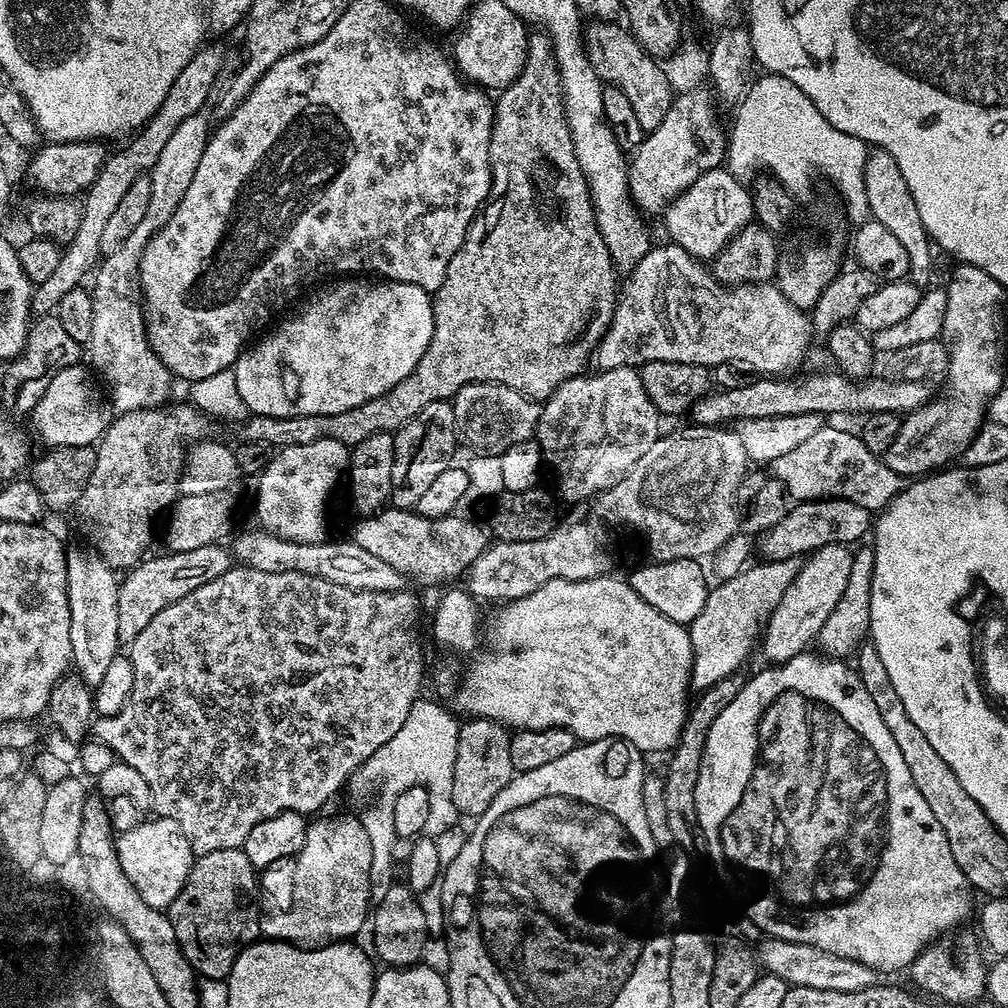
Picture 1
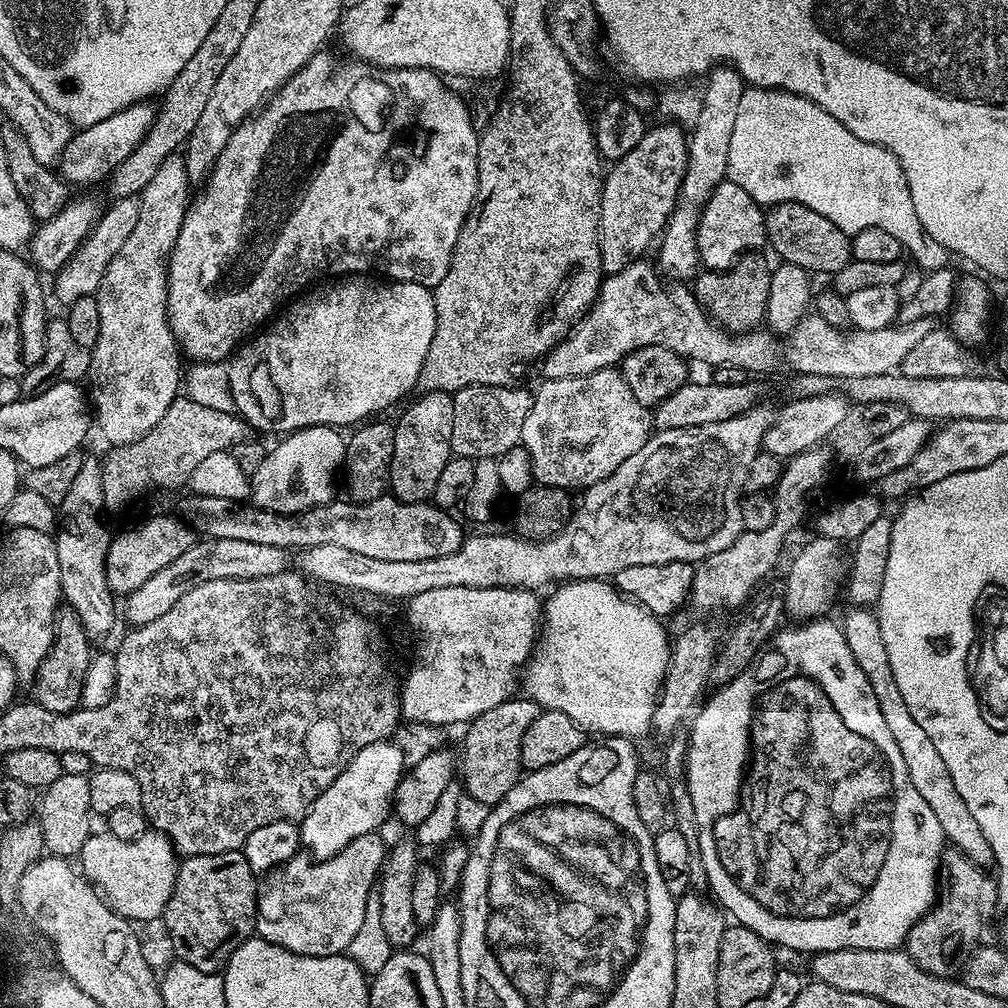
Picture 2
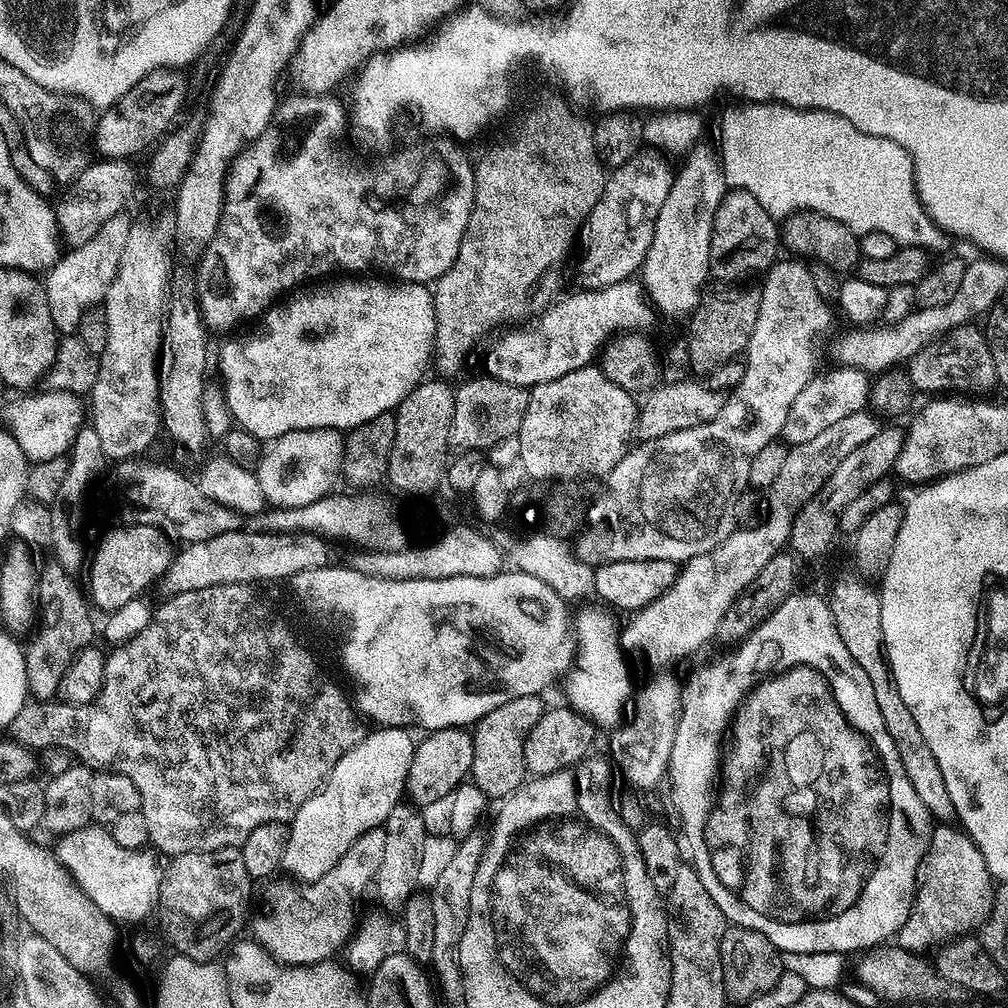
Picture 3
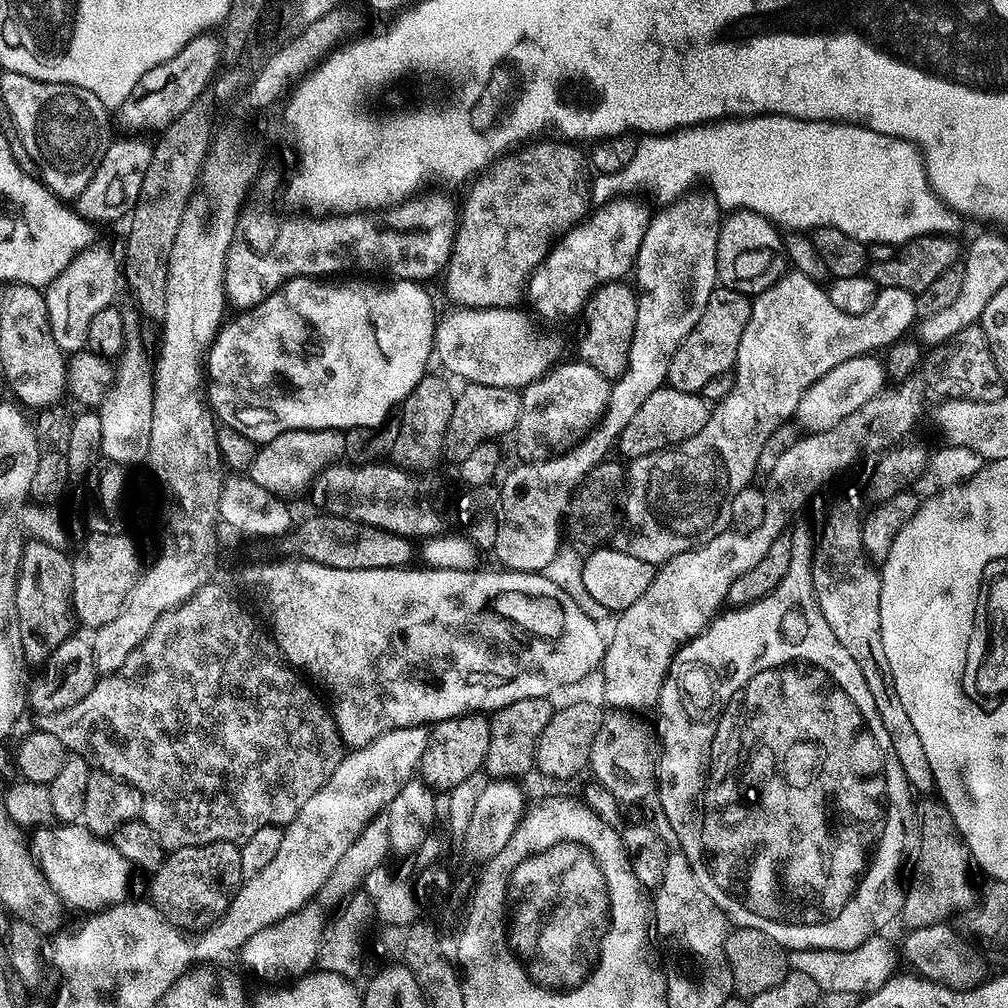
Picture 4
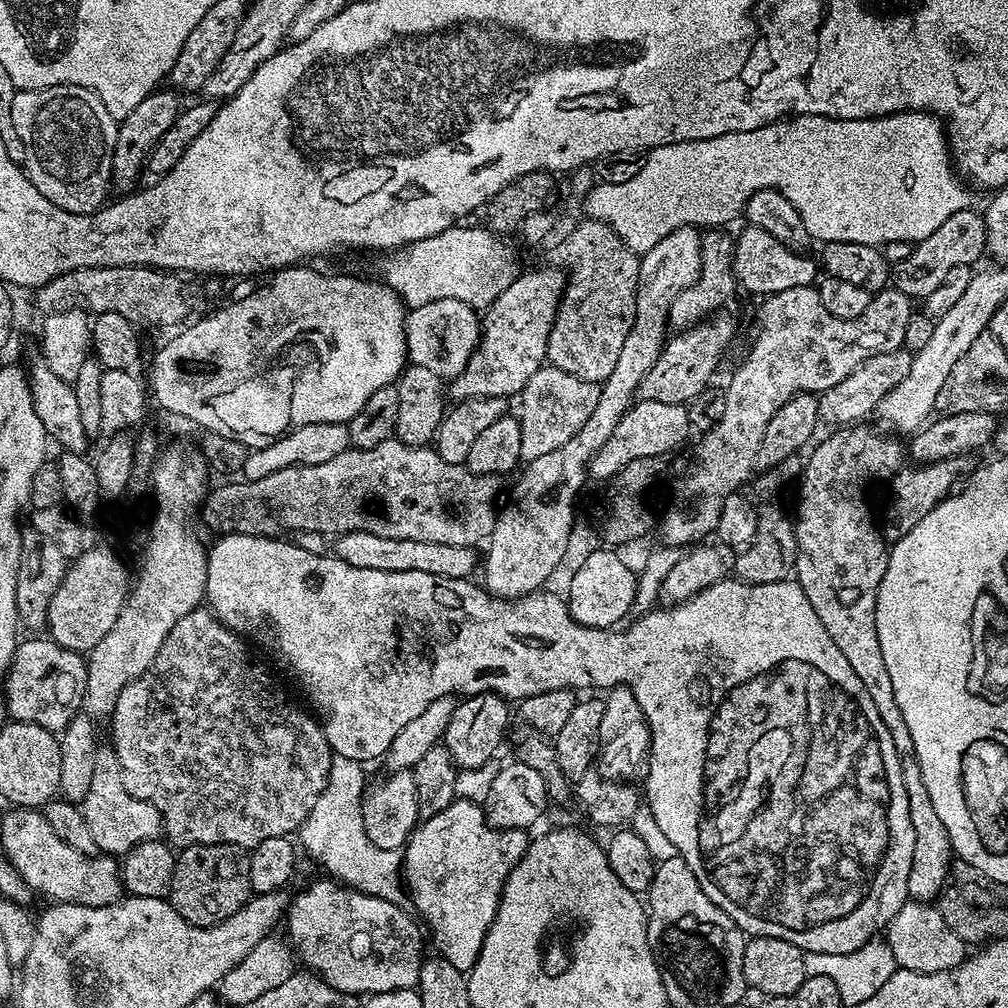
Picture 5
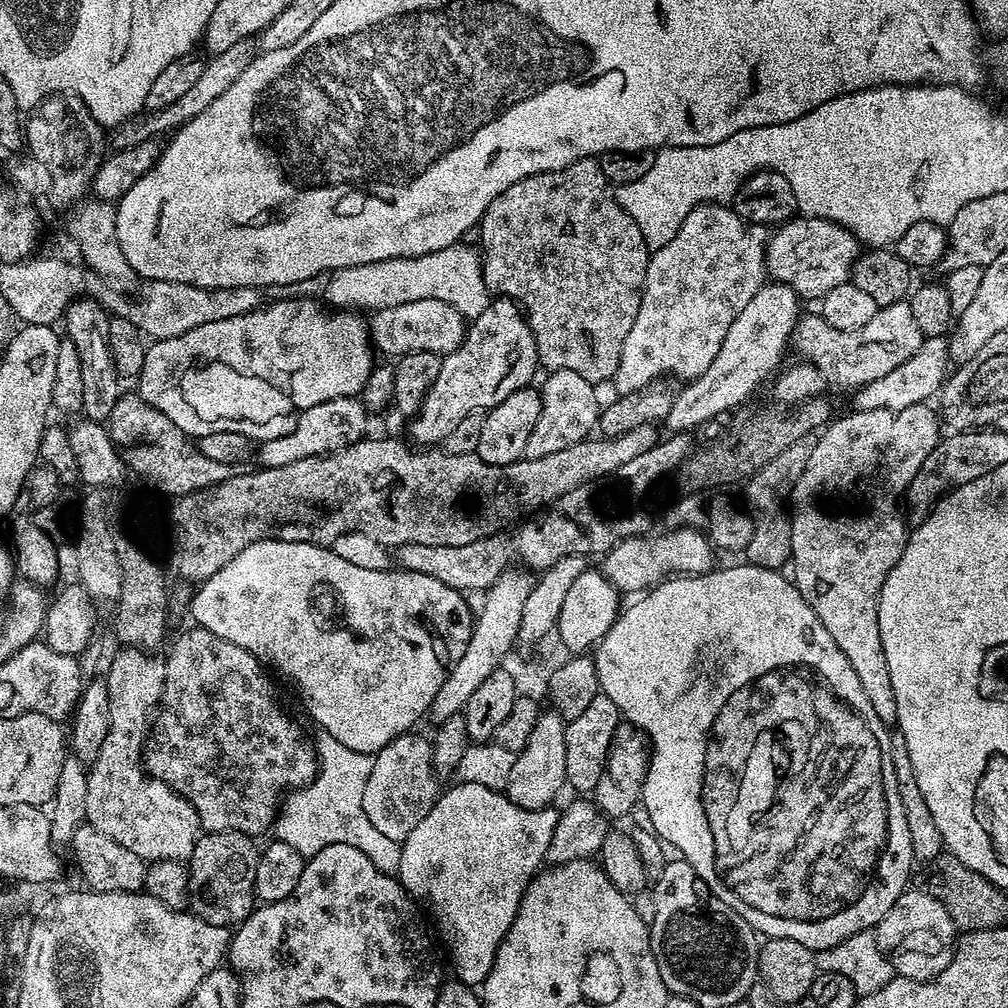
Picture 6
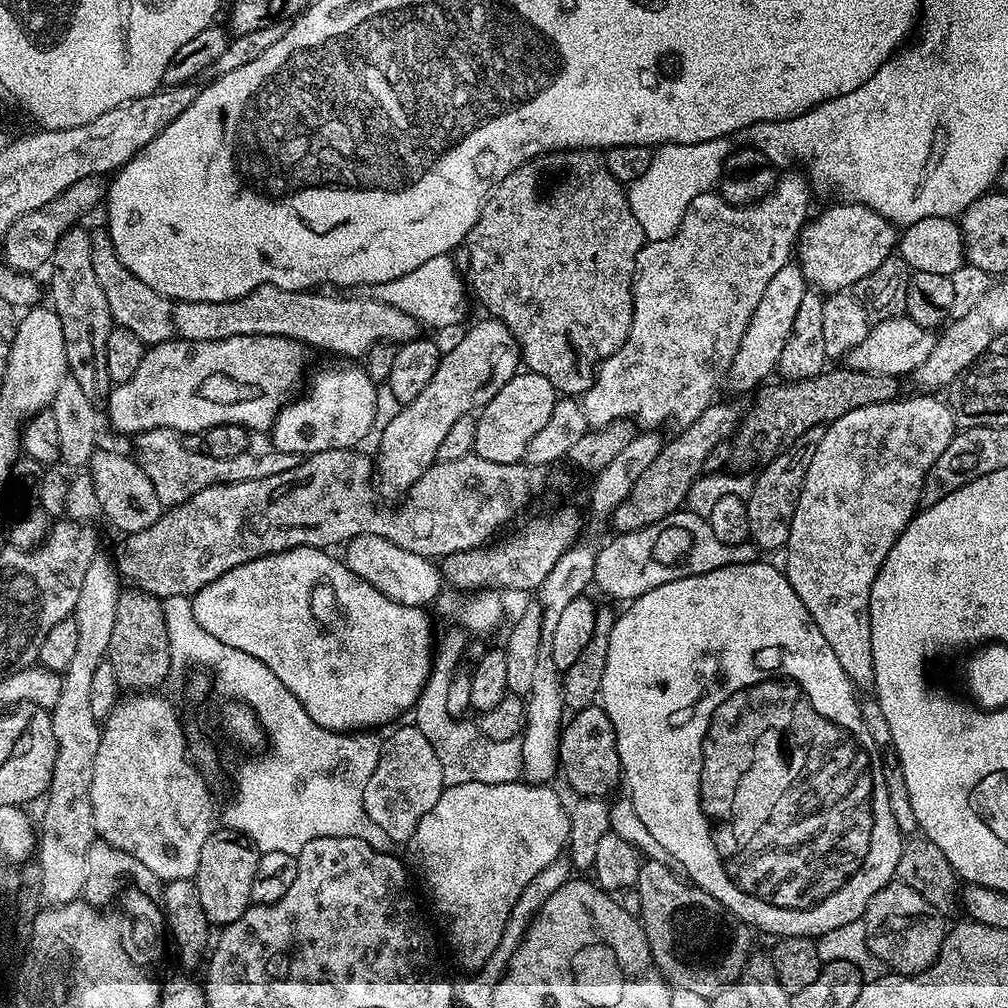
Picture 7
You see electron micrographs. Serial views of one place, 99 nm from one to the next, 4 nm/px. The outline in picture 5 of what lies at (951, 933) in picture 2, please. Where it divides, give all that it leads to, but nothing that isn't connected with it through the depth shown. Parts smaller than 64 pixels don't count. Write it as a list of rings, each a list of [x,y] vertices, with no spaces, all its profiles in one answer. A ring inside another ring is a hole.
[[[908,754],[901,759],[903,785],[906,786],[907,802],[910,806],[910,826],[914,826],[914,858],[910,866],[908,879],[908,895],[916,902],[932,902],[939,897],[944,885],[948,882],[948,874],[954,863],[954,853],[950,834],[946,834],[946,826],[942,826],[942,818],[934,810],[934,802],[930,802],[930,794],[922,780],[921,767],[915,755]]]

